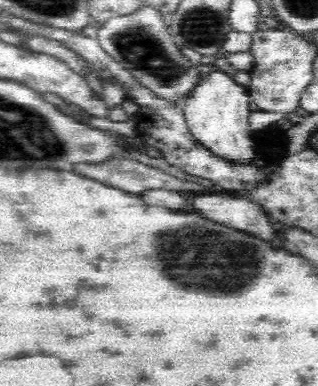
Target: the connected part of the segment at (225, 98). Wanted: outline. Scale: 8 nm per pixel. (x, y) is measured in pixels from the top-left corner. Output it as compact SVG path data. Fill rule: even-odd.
M223 66L222 69L215 70L207 74L187 100L182 102L182 111L185 115L186 127L192 136L203 148L207 148L214 153L218 159L226 160L227 163L247 165L255 158L255 144L251 140L250 114L253 111L252 99L246 86L232 78L233 71Z

